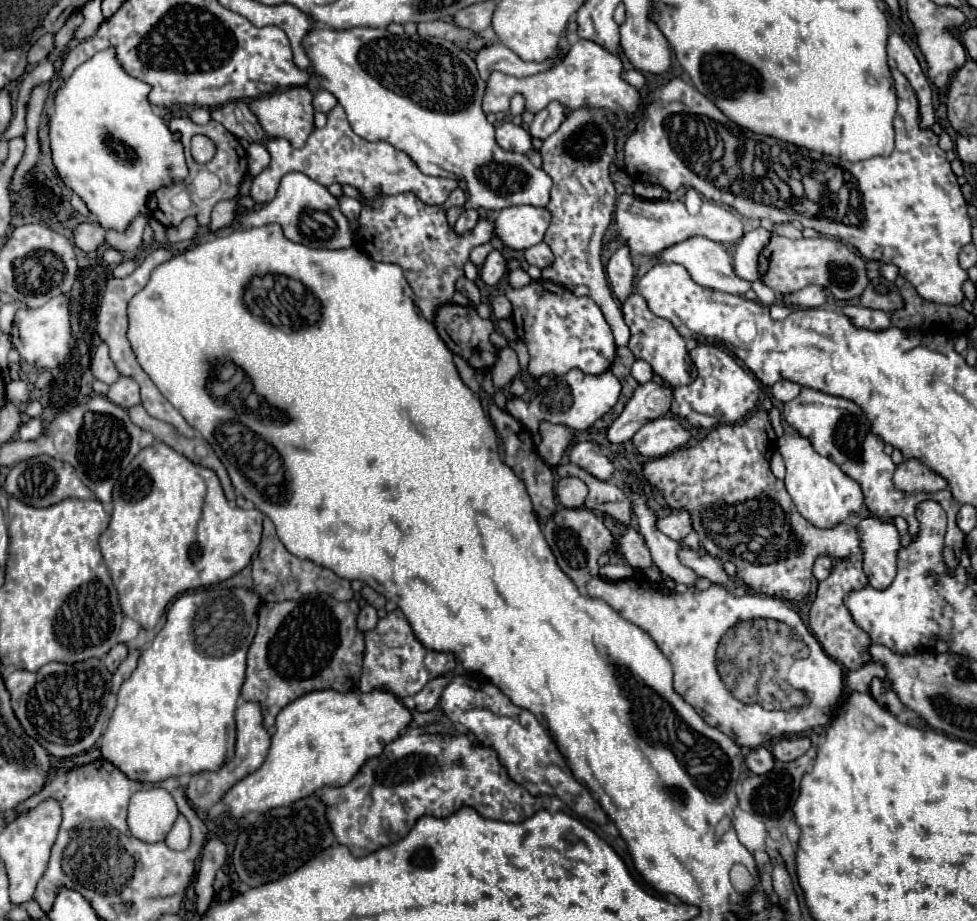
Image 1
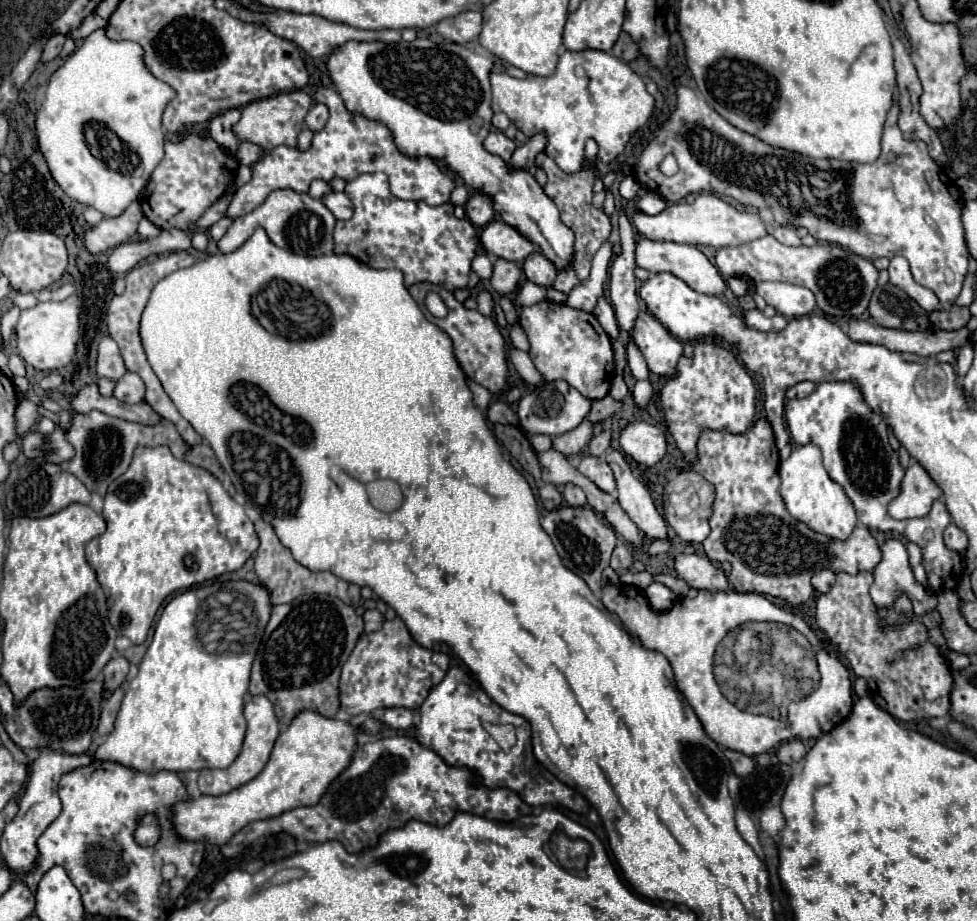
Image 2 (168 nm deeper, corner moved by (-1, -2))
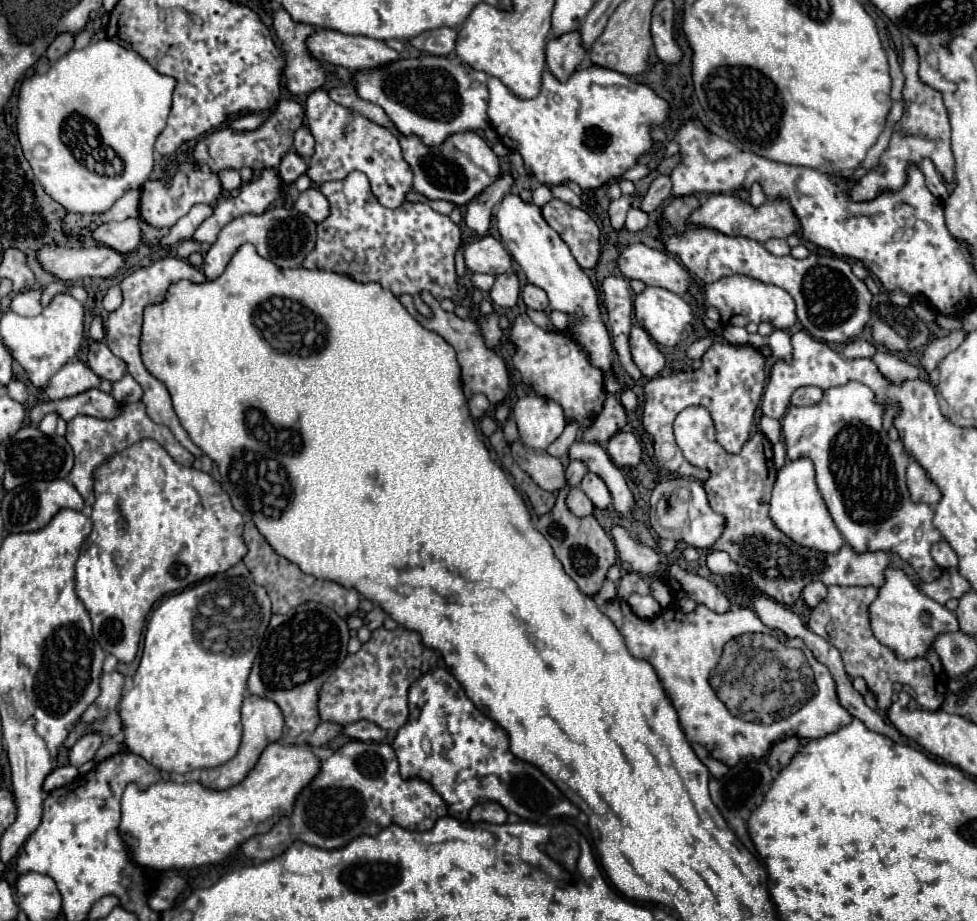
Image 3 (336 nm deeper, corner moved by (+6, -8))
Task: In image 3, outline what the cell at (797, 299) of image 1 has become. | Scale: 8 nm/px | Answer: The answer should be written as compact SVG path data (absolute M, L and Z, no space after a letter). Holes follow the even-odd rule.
M727 276L721 278L713 284L707 284L705 288L705 302L709 306L719 308L721 316L725 322L771 322L775 328L787 330L797 322L797 312L795 312L795 300L789 292L785 292L779 286L759 282L749 276Z

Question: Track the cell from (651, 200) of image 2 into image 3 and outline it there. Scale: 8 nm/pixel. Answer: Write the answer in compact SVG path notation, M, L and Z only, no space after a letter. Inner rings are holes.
M633 206L627 214L627 222L625 222L625 228L631 230L631 232L639 232L647 226L649 222L649 214L645 210L641 210L639 206Z

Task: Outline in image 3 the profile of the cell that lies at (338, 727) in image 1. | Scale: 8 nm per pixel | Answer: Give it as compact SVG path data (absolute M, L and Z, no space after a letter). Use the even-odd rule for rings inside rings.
M271 742L263 750L257 766L249 772L249 776L241 784L227 790L207 790L199 782L189 782L189 784L157 782L149 786L149 790L141 792L135 784L129 784L121 800L123 816L119 830L131 848L133 860L141 866L167 870L167 868L193 868L193 866L215 864L227 858L247 838L269 832L279 818L293 814L293 806L299 792L319 774L319 770L321 770L321 760L313 754L309 744L297 746L297 744Z

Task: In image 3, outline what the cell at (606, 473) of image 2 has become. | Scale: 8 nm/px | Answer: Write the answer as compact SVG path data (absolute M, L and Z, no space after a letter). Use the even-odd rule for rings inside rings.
M587 472L579 484L579 488L587 494L587 498L597 506L597 508L607 508L611 504L611 494L609 494L609 488L605 486L605 482L593 474L593 472Z

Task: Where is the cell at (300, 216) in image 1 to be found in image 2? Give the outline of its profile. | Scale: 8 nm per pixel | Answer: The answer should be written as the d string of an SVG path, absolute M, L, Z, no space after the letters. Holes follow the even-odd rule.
M276 190L258 208L236 218L230 224L228 232L218 240L218 250L224 254L234 252L252 236L256 228L264 228L268 238L278 248L284 248L302 256L326 256L334 248L334 240L332 240L334 224L336 224L336 218L320 200L310 198L308 194L296 194L294 190Z

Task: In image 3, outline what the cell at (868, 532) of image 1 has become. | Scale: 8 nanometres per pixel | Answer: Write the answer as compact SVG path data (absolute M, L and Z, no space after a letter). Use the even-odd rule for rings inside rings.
M887 566L885 582L879 588L879 596L869 606L869 618L875 638L879 642L885 642L885 646L893 646L893 650L897 650L901 658L917 658L925 654L925 650L933 644L937 634L959 630L955 612L921 594L915 588L915 584L907 578L907 574L895 566Z

